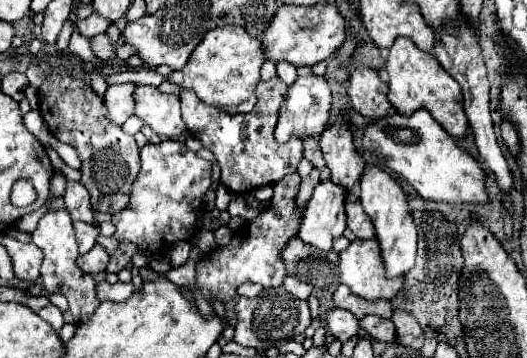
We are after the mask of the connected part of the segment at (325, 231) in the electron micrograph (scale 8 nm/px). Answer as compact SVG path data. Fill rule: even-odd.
M320 182L306 206L298 238L320 250L330 250L332 240L342 236L346 228L344 200L346 188L334 182Z

